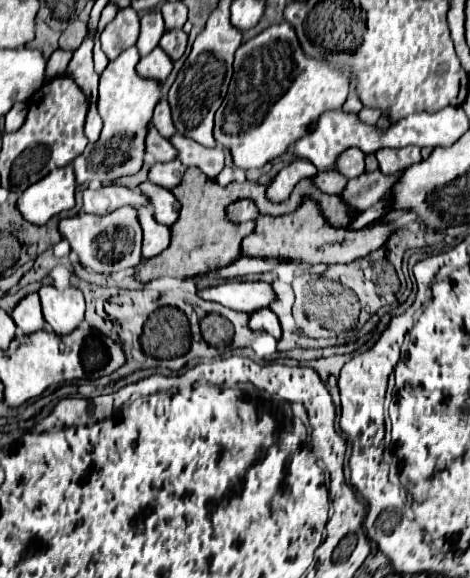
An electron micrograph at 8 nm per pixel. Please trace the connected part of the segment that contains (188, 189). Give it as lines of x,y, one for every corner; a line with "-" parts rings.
189,167
185,171
181,183
173,187
173,195
181,203
181,211
179,211
179,219
171,225
171,243
157,257
143,261
141,267
135,271
135,279
141,283
147,283
147,281
151,281
155,277
163,277
163,275
179,277
179,279
193,277
197,273
225,267
235,257
239,257
239,243
243,237
247,237
253,231
255,223
241,223
241,225
237,225
237,231
235,231
235,223
229,223
225,219
225,207
243,197
253,199
255,205
259,205
259,211
269,213
269,215
291,213
297,207
301,207
303,199
313,199
321,205
327,223
331,223
333,227
347,227
351,223
351,219
355,217
355,211
351,211
337,195
321,193
319,189
315,189
311,185
309,179
303,179
297,183
291,199
287,199
283,203
271,203
265,197
265,185
259,185
255,181
233,181
227,187
219,187
213,179
207,179
197,167

